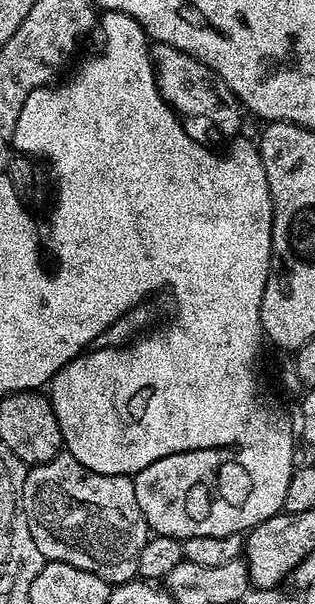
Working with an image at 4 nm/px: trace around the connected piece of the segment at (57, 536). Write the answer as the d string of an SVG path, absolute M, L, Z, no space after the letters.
M61 453L55 455L50 461L28 467L28 476L22 485L22 503L26 513L26 521L30 525L30 537L34 537L34 545L38 545L38 553L42 553L45 560L74 565L78 569L86 569L88 573L94 573L98 577L102 577L102 581L106 581L109 585L124 585L137 578L138 553L142 553L142 545L146 545L146 541L150 537L150 528L142 509L138 509L136 485L129 476L103 475L102 473L87 471L73 455Z

